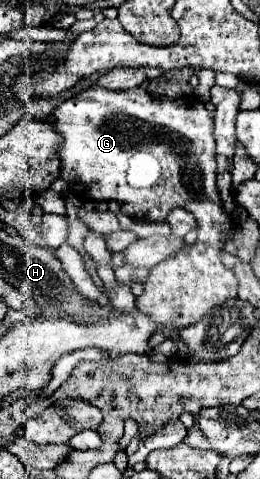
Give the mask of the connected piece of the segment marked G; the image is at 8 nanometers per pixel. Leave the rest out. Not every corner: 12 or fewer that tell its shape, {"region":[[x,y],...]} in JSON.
{"region":[[100,85],[62,101],[60,177],[134,219],[184,207],[196,243],[138,311],[184,329],[236,297],[238,227],[200,99]]}

